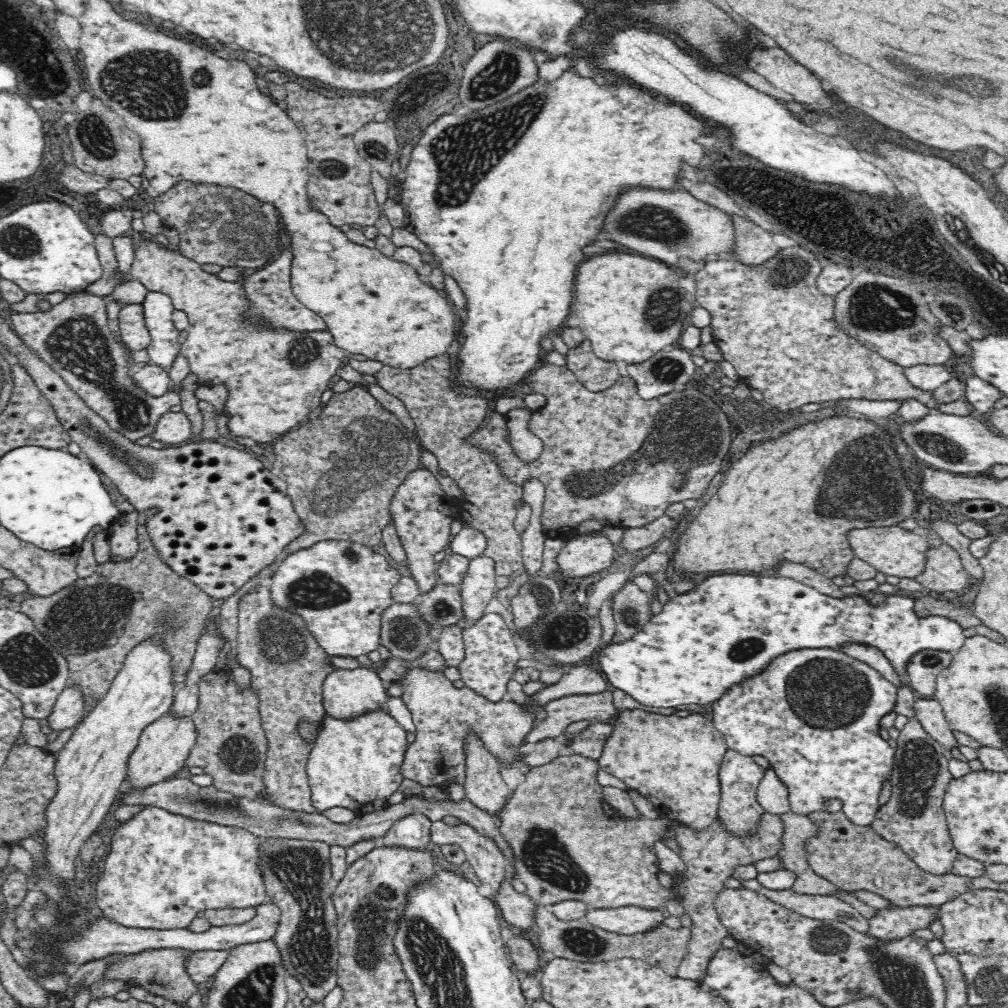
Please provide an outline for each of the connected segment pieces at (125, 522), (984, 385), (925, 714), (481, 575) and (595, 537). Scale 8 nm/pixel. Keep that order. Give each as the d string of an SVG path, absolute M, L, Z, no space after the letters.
M134 510L130 513L119 513L108 526L109 535L109 558L121 558L122 561L129 561L138 552L136 520L138 513Z
M965 372L963 381L965 385L964 399L972 406L976 414L988 412L994 402L1002 396L998 387L990 384L986 379L978 377L976 374Z
M917 696L912 704L914 717L919 720L923 729L946 748L956 746L951 726L945 719L941 705L932 698Z
M480 555L469 559L459 590L466 628L483 618L484 610L487 610L488 604L494 599L498 590L496 576L492 558Z
M600 531L578 534L565 540L565 545L556 556L557 571L564 578L586 578L592 576L596 572L600 572L608 568L613 562L614 551L618 547L608 541Z

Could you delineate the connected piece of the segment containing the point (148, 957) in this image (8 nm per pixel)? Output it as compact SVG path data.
M160 949L118 955L117 959L105 966L101 980L109 980L109 982L119 980L124 983L135 984L152 996L161 996L180 1007L182 1004L186 1004L186 1001L193 994L201 991L198 984L186 974L185 954L187 952L188 950L184 949Z

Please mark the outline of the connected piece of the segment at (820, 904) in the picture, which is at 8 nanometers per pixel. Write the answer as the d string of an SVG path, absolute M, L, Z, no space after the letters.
M757 879L743 880L746 888L763 894L773 902L780 904L802 916L816 920L837 920L845 922L854 930L867 933L868 919L860 915L856 909L833 897L822 895L805 895L788 890L768 890L758 884Z

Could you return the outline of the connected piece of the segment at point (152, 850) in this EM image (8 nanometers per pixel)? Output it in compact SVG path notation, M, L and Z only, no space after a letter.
M146 807L136 816L122 823L112 839L108 855L104 856L104 874L96 882L96 904L110 921L130 928L172 930L187 928L190 921L200 910L208 909L248 909L268 901L265 886L262 882L261 870L257 867L257 850L260 837L248 832L242 827L224 826L216 823L206 823L200 820L190 820L162 808Z

